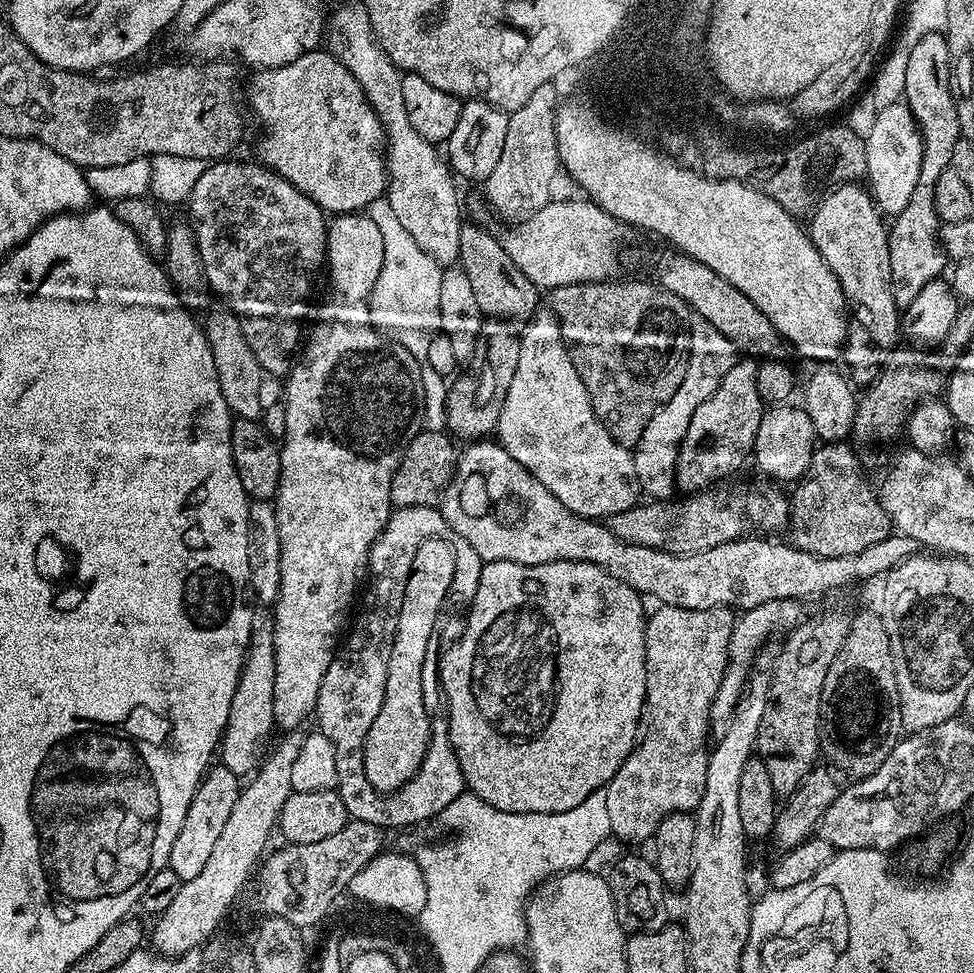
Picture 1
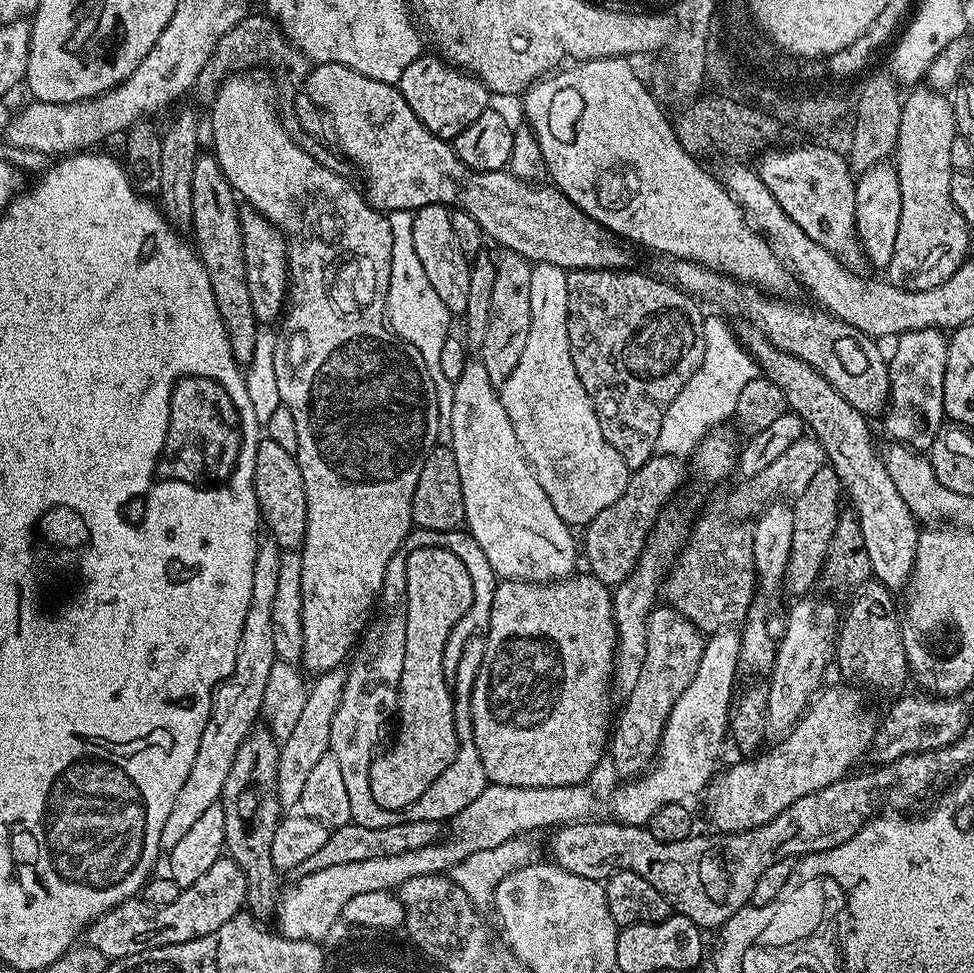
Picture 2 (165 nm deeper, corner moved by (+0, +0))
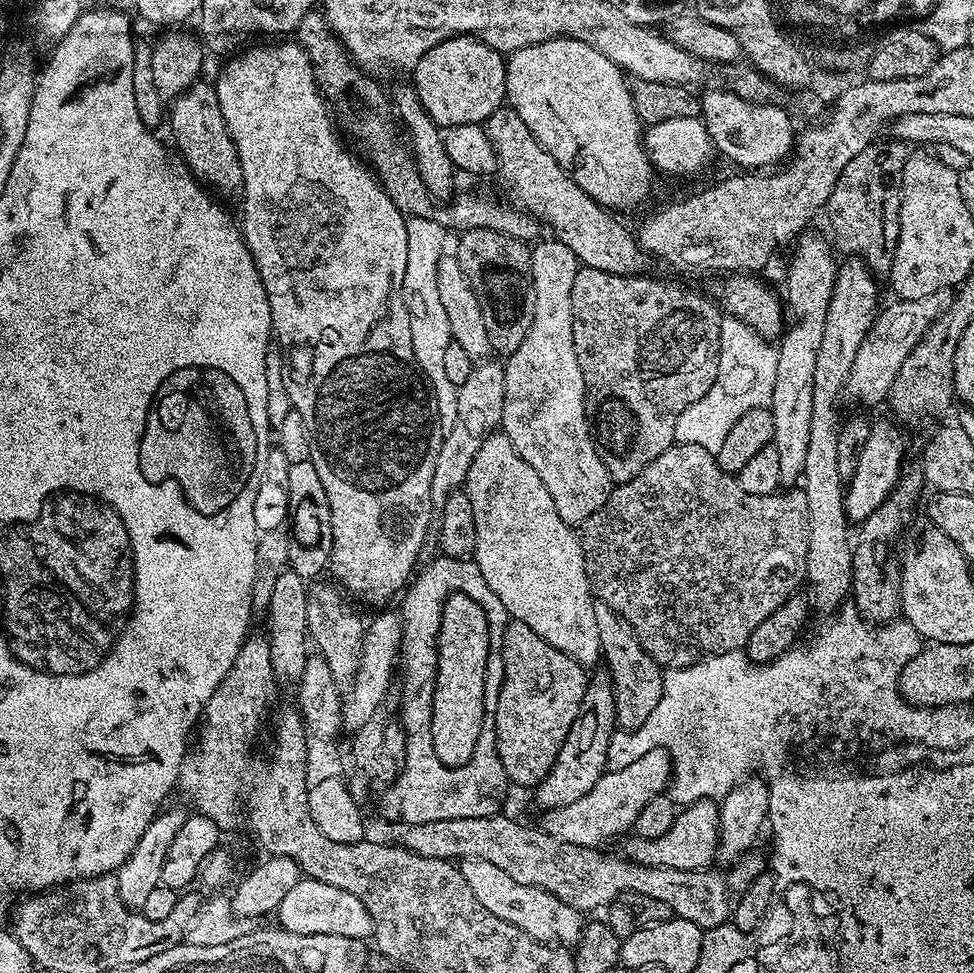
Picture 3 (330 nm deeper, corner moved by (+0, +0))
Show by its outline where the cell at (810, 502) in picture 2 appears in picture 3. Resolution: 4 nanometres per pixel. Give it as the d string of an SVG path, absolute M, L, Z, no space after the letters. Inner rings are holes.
M673 443L654 462L650 462L630 482L616 484L612 493L606 498L604 505L590 518L586 518L579 525L578 535L584 565L588 575L588 585L592 588L592 595L603 607L616 613L625 624L632 627L636 634L636 640L650 654L650 658L665 669L688 668L691 664L703 660L705 657L726 654L743 649L747 645L750 634L765 618L770 618L786 598L797 591L796 588L806 580L808 571L808 503L806 494L802 490L792 490L789 496L773 494L771 496L759 496L758 494L746 494L742 490L739 479L733 473L728 472L717 462L715 455L707 452L702 446L693 444Z

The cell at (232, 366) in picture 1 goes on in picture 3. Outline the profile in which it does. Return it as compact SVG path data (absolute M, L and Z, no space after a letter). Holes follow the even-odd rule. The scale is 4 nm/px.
M197 80L171 101L166 124L167 127L172 127L172 140L180 151L179 159L192 175L221 197L232 196L235 192L237 195L244 187L242 162L230 138L226 118L222 118L222 106L218 106L216 85L209 81L207 84L206 80Z

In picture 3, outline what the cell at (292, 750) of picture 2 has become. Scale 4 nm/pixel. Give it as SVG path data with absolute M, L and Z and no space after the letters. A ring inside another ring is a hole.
M395 611L384 612L381 616L369 619L364 633L364 642L360 653L360 667L351 681L352 697L345 699L342 704L342 724L345 729L358 730L377 715L380 703L388 696L388 687L392 684L392 667L398 664L400 639L402 638L400 617Z

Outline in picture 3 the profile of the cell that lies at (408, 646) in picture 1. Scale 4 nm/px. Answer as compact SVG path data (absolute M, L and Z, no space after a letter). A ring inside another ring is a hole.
M454 591L444 601L436 635L436 689L432 692L432 745L448 768L470 762L484 728L484 671L488 668L488 617L474 598Z

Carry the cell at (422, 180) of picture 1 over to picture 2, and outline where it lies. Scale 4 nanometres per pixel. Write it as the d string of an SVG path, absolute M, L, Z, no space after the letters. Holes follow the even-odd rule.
M443 204L418 208L415 209L412 225L414 254L418 254L418 259L422 262L422 270L426 270L426 278L430 278L430 286L434 286L438 298L446 302L449 313L462 314L467 308L474 272L473 269L468 269L469 257L462 254L462 246L458 246L458 238L454 238L452 212Z

